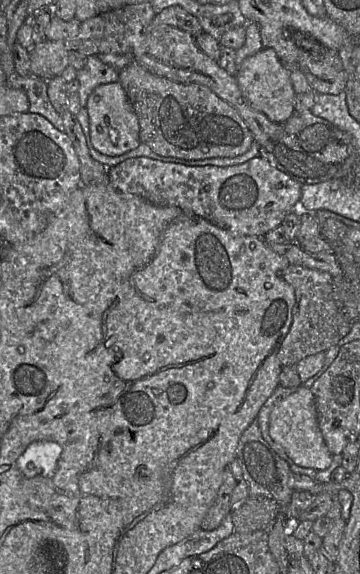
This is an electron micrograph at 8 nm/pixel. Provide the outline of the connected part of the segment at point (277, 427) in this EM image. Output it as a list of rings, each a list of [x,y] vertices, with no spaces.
[[[304,385],[274,406],[269,419],[269,433],[294,463],[301,467],[325,470],[333,461],[333,455],[327,448],[317,422],[314,395],[311,389]]]

